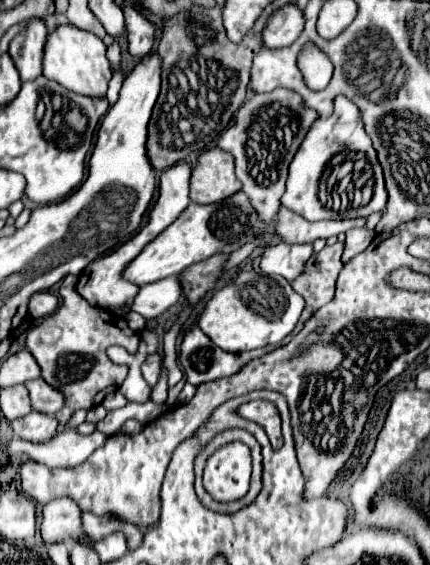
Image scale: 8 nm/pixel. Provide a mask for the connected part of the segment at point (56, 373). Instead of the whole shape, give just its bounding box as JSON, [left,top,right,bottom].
[26,276,138,424]

